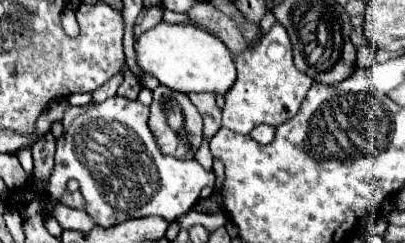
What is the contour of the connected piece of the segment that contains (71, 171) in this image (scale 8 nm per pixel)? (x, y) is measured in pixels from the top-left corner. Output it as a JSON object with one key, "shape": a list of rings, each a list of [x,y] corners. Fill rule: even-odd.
{"shape":[[[116,95],[104,103],[70,107],[62,125],[64,135],[56,141],[56,165],[48,191],[60,202],[68,179],[76,179],[88,205],[86,211],[100,227],[148,215],[178,219],[194,207],[202,187],[214,187],[214,171],[204,171],[194,159],[180,161],[158,151],[148,129],[148,107],[138,101]]]}

